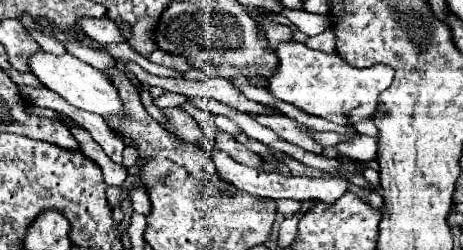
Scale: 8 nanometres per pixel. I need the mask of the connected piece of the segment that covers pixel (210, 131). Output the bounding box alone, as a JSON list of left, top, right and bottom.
[182,102,216,152]

